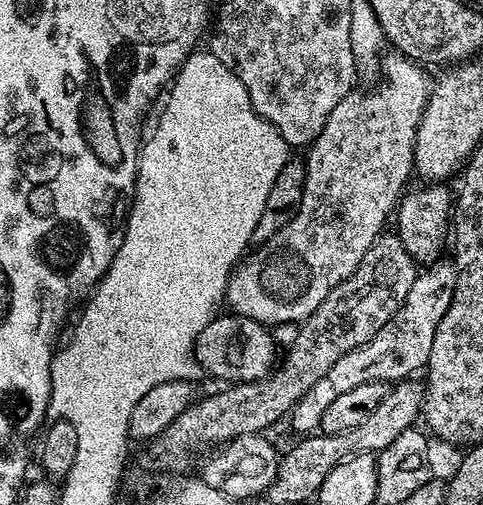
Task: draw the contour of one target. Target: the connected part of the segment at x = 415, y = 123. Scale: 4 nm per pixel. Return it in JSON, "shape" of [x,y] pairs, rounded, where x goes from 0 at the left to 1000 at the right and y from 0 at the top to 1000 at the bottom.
{"shape":[[[801,107],[793,115],[799,162],[774,178],[725,178],[710,198],[702,198],[702,206],[694,206],[694,222],[677,230],[669,261],[660,261],[648,287],[638,291],[627,396],[611,436],[602,436],[594,451],[569,459],[569,467],[551,479],[538,481],[532,497],[526,493],[484,533],[464,588],[480,620],[551,642],[629,638],[644,618],[652,618],[652,610],[660,610],[660,602],[669,602],[669,594],[677,594],[694,568],[710,562],[710,554],[718,554],[718,547],[743,531],[743,515],[760,507],[760,491],[768,491],[772,477],[787,471],[799,453],[797,438],[803,432],[807,438],[834,378],[849,366],[847,345],[851,352],[857,343],[859,269],[892,184],[892,154],[880,149],[884,139],[878,129],[834,107]]]}

